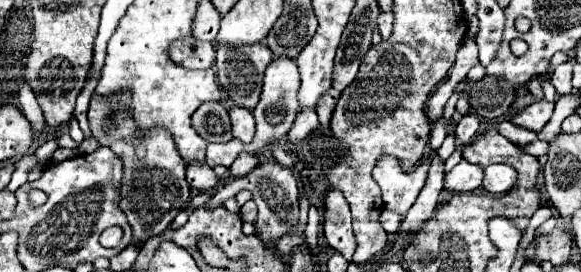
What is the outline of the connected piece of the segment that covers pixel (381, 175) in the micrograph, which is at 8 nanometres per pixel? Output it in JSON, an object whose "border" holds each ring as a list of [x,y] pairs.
{"border":[[[431,149],[421,159],[421,163],[413,171],[409,171],[409,173],[402,171],[400,163],[395,157],[383,157],[375,165],[373,179],[381,187],[383,203],[385,203],[387,209],[397,211],[401,215],[405,215],[409,211],[409,207],[415,203],[417,195],[421,193],[421,189],[425,185],[433,153],[435,151]]]}

